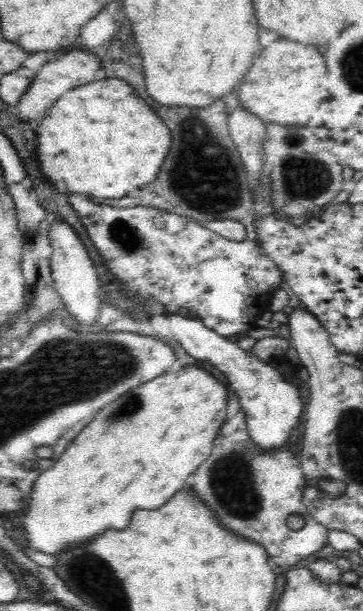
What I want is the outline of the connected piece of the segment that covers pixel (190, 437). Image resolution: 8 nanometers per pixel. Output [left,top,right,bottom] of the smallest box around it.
[21,365,229,553]

